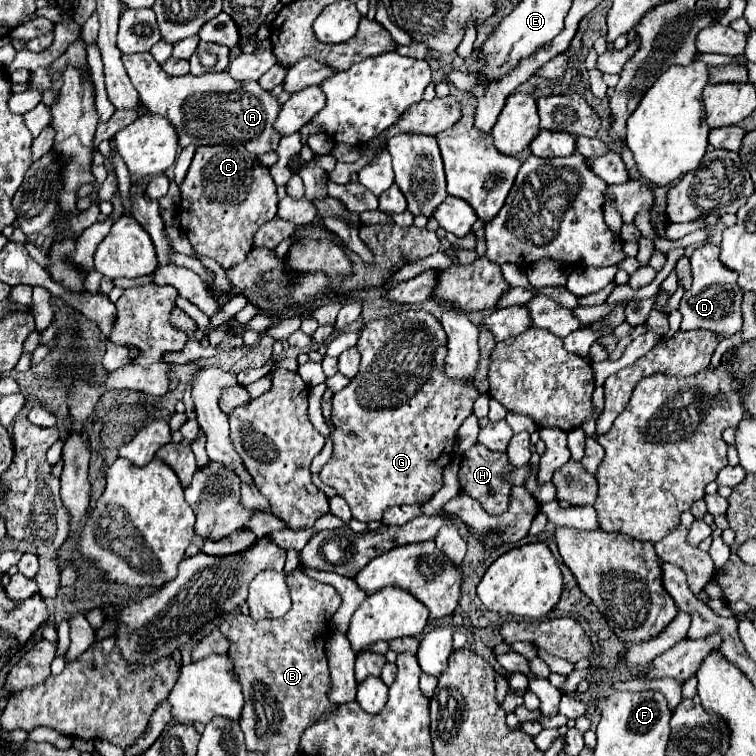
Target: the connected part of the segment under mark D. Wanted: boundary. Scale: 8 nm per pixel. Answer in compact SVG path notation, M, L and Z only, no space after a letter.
M707 242L691 254L691 274L693 284L681 298L681 330L711 330L713 334L721 338L731 338L733 334L741 332L743 328L743 312L741 312L741 300L743 290L737 284L737 272L721 264L719 260L721 248L713 242Z

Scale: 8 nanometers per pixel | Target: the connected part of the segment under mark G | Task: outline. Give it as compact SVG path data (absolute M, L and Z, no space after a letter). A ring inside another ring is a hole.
M407 310L389 318L379 318L361 328L357 350L361 354L359 376L349 382L331 402L331 422L335 426L333 456L321 470L323 484L343 496L361 522L381 520L383 512L401 504L425 504L443 484L443 468L453 456L455 436L467 416L473 414L473 404L479 392L473 382L451 380L445 374L447 336L439 320L425 310ZM355 432L357 438L349 438Z

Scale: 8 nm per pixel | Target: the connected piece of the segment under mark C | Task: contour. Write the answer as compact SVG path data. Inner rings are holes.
M205 145L197 148L185 176L185 184L181 186L181 206L177 208L177 218L199 254L213 258L225 270L231 270L235 264L241 264L253 248L253 236L259 226L275 218L277 202L277 188L269 176L269 168L263 166L255 154L247 152L243 146Z

